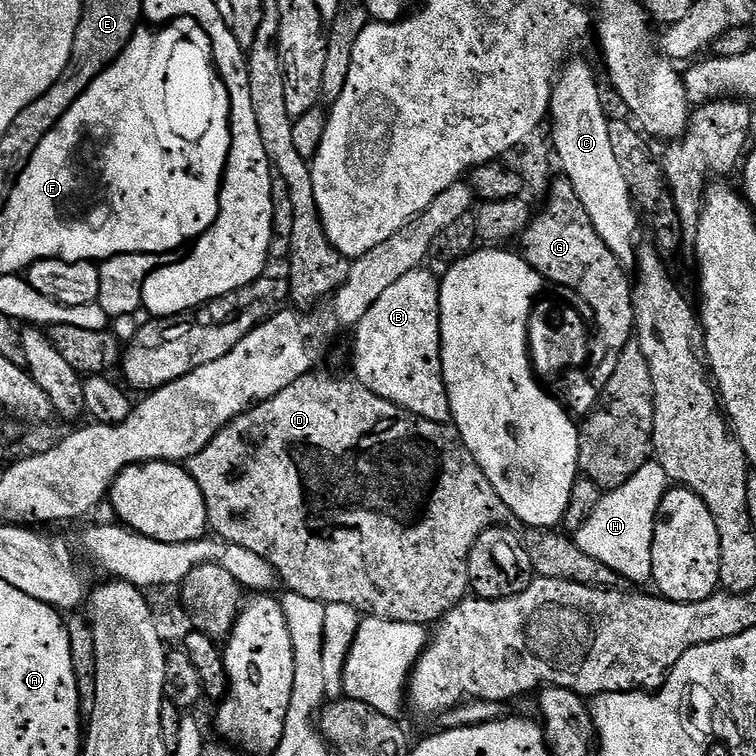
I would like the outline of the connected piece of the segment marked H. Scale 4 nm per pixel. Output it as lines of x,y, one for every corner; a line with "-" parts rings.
649,462
642,466
642,470
638,470
638,474
634,474
622,486
605,491
600,497
598,506
594,510
594,514
590,514
590,518
586,518
586,522
581,528
575,532
574,539
578,546
582,546
582,550
586,550
586,554
590,554
590,558
598,558
598,562
602,562
602,566
610,566
610,570
614,570
625,581
633,580
633,585
644,586
652,579
652,539
654,538
654,522
658,514
658,506
662,502
662,498
668,493
670,481
666,470
662,470
662,466
655,462

